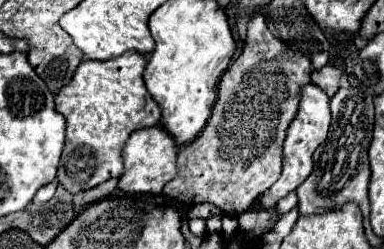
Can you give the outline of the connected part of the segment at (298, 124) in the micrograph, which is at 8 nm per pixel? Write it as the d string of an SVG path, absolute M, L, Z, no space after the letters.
M306 84L300 90L300 106L298 106L298 114L294 116L294 120L288 126L286 132L286 140L284 140L284 168L282 168L282 176L278 178L278 182L264 192L264 200L262 204L254 204L252 208L268 208L272 210L274 204L288 196L292 190L296 190L312 172L312 154L314 150L326 140L328 128L330 128L330 106L328 106L328 94L316 86L316 84Z

